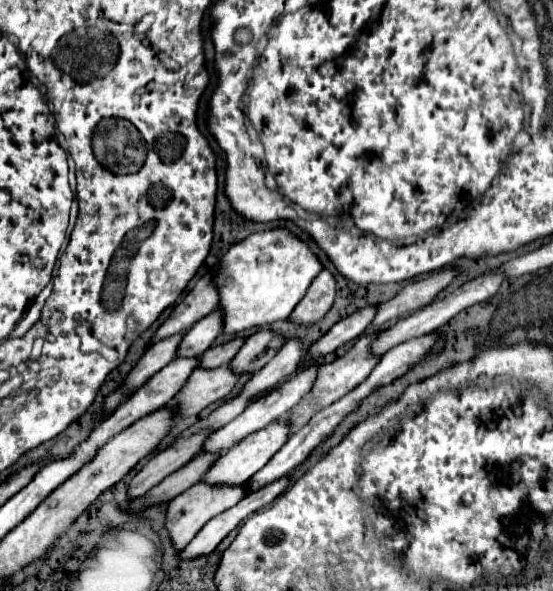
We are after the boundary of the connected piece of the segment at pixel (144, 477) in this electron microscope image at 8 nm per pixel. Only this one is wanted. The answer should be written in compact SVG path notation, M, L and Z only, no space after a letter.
M196 434L192 438L176 442L176 446L170 446L162 452L156 452L146 462L146 466L142 466L142 470L130 480L128 496L134 500L140 494L146 494L150 488L160 484L166 476L170 476L172 472L176 472L178 468L188 464L200 452L202 442L206 440L206 436L208 434Z

